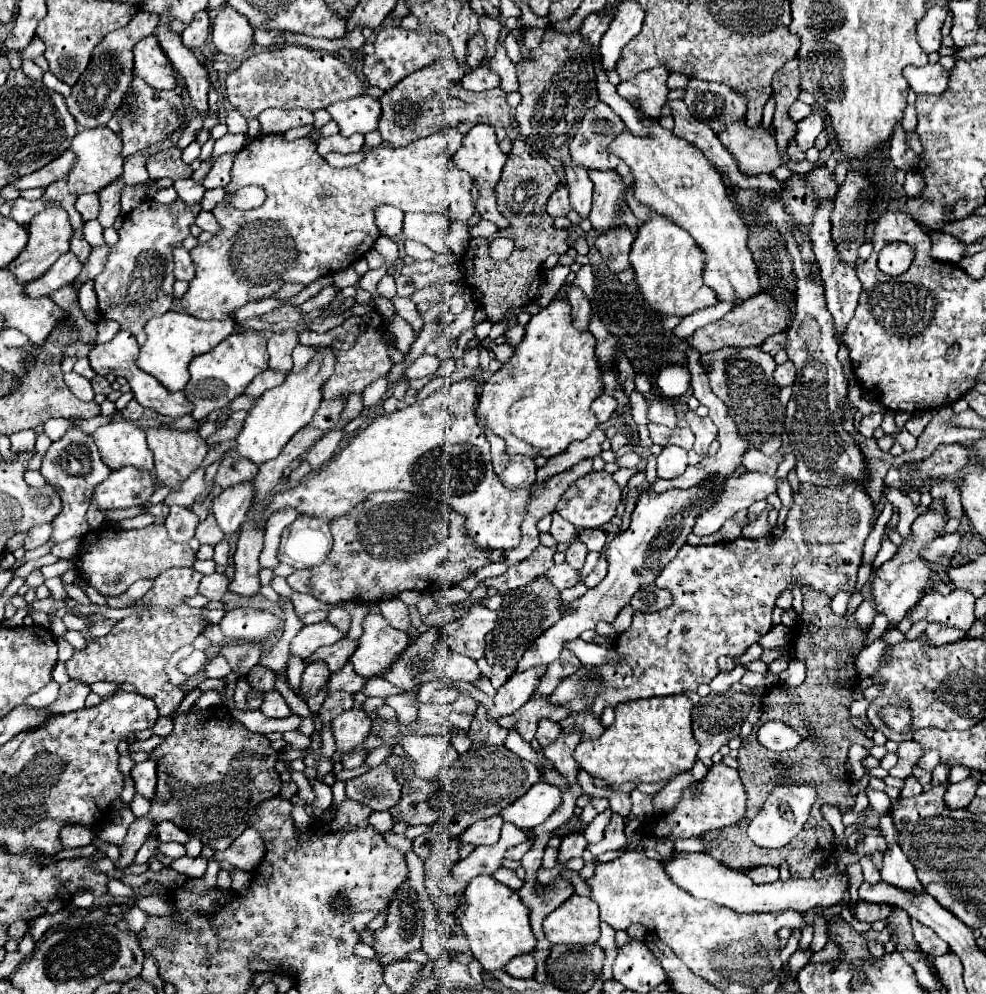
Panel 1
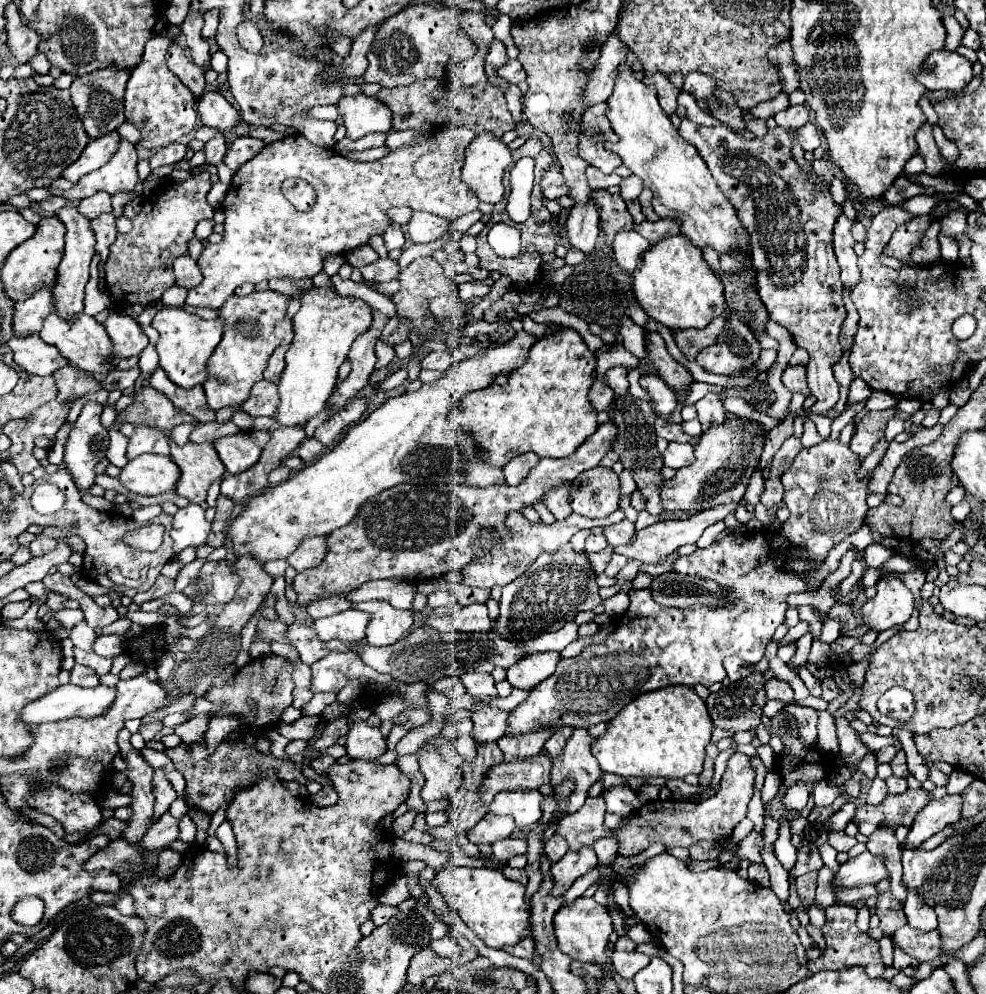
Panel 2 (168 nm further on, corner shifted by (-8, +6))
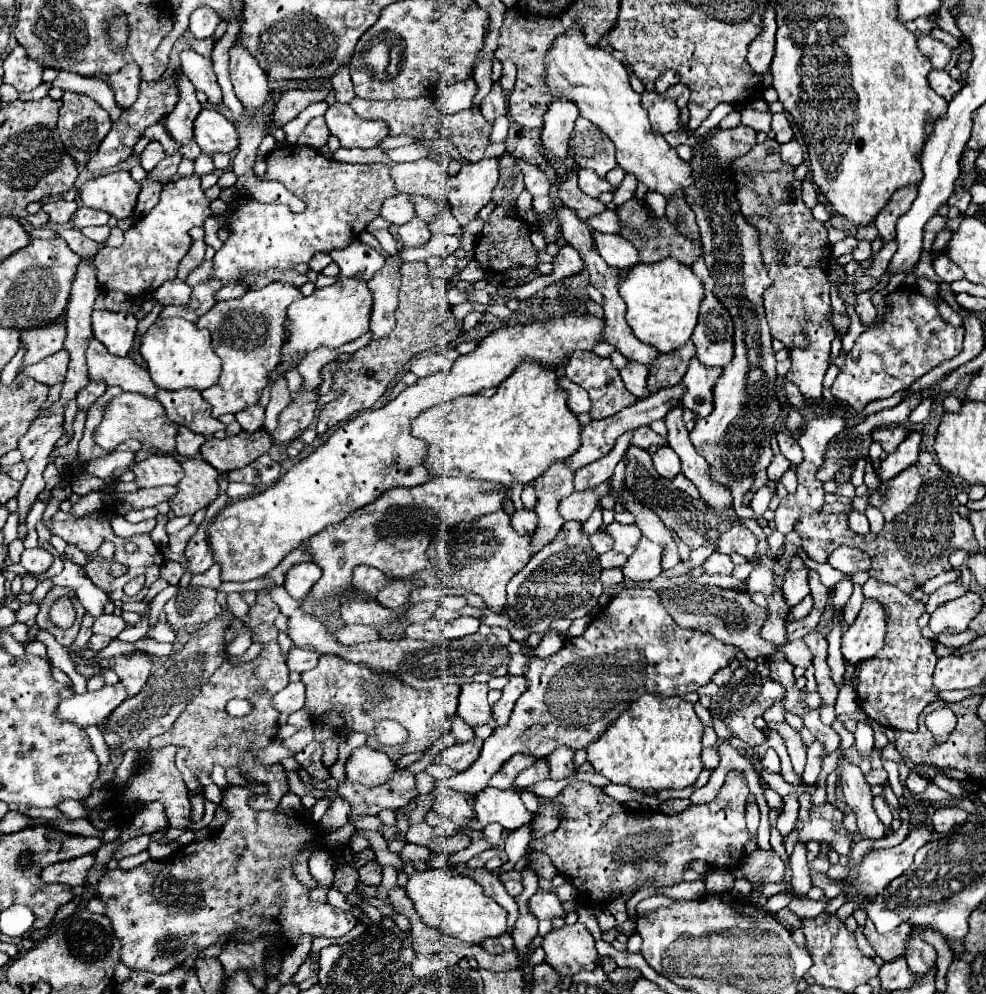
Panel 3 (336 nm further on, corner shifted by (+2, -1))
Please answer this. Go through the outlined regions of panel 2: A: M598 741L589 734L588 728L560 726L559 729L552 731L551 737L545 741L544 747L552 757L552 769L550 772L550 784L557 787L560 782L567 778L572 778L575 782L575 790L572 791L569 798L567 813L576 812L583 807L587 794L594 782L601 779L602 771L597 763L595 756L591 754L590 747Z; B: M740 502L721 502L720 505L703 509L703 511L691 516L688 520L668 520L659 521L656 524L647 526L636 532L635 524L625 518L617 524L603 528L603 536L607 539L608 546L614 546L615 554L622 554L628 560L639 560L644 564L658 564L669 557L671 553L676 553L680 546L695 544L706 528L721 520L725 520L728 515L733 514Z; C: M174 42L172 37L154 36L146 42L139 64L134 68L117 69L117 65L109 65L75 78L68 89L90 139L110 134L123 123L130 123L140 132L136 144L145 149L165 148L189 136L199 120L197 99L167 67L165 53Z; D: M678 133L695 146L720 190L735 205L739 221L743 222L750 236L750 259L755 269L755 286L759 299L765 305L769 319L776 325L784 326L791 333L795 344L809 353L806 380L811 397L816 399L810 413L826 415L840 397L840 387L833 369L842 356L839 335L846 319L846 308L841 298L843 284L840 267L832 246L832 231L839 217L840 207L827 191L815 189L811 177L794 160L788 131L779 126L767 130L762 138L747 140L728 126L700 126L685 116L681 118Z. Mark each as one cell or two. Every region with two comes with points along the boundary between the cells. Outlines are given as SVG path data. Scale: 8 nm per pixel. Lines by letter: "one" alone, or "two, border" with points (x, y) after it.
A: two, border (573, 727), (561, 752), (557, 756), (552, 757)
B: two, border (636, 532), (630, 542), (614, 547)
C: two, border (132, 69), (127, 78), (123, 95), (123, 114), (126, 122)
D: one

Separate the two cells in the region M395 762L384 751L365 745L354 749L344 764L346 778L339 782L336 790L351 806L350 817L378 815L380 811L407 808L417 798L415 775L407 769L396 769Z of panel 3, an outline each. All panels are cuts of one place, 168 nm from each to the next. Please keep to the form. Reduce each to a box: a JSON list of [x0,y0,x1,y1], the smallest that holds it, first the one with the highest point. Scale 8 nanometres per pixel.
[[344,745,396,786],[336,769,417,817]]

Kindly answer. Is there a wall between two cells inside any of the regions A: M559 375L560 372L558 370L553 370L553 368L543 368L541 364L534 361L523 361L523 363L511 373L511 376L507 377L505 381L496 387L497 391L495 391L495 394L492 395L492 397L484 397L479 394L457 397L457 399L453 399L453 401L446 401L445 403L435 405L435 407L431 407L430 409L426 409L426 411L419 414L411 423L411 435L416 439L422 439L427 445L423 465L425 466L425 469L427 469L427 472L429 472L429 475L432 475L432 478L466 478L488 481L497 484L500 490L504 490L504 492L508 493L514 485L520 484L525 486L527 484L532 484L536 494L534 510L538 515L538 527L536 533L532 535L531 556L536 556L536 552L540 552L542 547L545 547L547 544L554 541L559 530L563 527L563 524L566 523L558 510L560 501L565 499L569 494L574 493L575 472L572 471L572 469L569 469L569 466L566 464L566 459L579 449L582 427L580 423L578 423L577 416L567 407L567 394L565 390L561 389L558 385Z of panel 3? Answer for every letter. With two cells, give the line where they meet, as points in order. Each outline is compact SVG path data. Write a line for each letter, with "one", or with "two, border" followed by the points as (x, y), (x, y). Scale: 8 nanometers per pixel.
A: two, border (565, 460), (555, 460), (532, 483)

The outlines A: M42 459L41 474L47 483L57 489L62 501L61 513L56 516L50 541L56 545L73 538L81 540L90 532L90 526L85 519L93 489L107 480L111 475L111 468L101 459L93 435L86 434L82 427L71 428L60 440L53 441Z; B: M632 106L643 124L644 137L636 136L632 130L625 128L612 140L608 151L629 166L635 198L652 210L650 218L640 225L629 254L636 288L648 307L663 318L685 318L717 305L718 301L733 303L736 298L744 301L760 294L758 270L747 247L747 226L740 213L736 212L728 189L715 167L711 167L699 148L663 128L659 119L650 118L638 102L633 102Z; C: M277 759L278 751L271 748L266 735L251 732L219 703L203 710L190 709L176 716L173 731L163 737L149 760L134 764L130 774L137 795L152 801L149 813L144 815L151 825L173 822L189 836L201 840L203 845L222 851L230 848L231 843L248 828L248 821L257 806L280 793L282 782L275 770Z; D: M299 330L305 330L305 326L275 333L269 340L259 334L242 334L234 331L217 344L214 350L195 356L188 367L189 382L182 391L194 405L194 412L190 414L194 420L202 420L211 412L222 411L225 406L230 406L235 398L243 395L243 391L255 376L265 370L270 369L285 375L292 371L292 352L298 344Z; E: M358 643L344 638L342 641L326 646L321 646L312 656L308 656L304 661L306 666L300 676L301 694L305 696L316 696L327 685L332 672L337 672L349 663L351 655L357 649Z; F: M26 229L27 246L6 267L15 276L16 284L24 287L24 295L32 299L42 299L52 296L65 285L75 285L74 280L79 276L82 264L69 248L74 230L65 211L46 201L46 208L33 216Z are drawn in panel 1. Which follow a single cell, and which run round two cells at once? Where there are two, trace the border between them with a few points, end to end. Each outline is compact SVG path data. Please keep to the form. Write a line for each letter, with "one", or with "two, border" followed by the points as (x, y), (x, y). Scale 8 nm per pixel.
A: one
B: two, border (652, 213), (664, 215), (692, 237), (703, 253), (703, 280), (715, 293), (717, 301)
C: two, border (150, 759), (155, 763), (157, 779), (153, 800)
D: two, border (268, 340), (266, 347), (269, 356), (269, 368)
E: two, border (307, 664), (322, 660), (332, 671)
F: two, border (70, 251), (63, 253), (45, 273), (23, 286)

